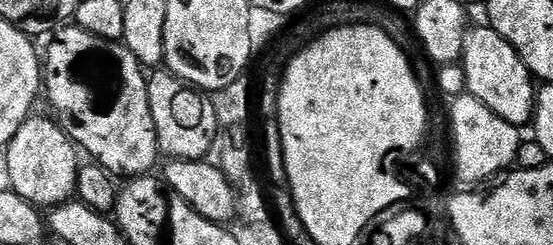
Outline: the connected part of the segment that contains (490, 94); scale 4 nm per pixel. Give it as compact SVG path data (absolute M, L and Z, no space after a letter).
M469 28L468 38L464 41L462 68L467 92L486 103L486 107L490 107L494 115L506 119L506 123L524 127L527 121L529 124L533 120L536 112L537 82L518 51L514 51L514 47L510 47L510 43L506 43L498 31L483 28Z

